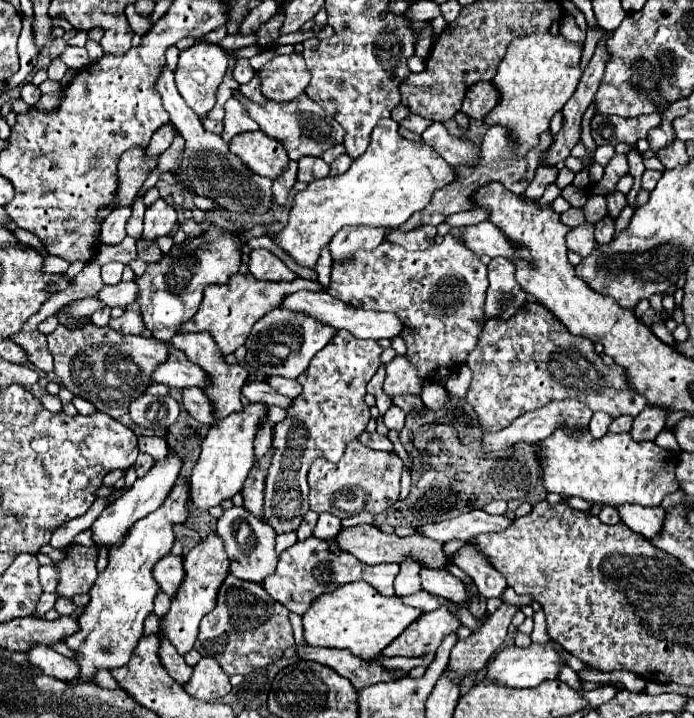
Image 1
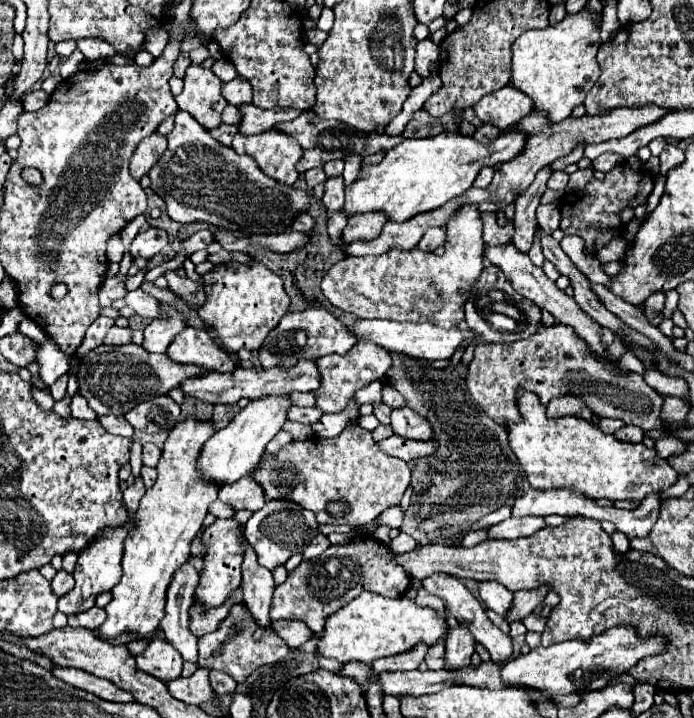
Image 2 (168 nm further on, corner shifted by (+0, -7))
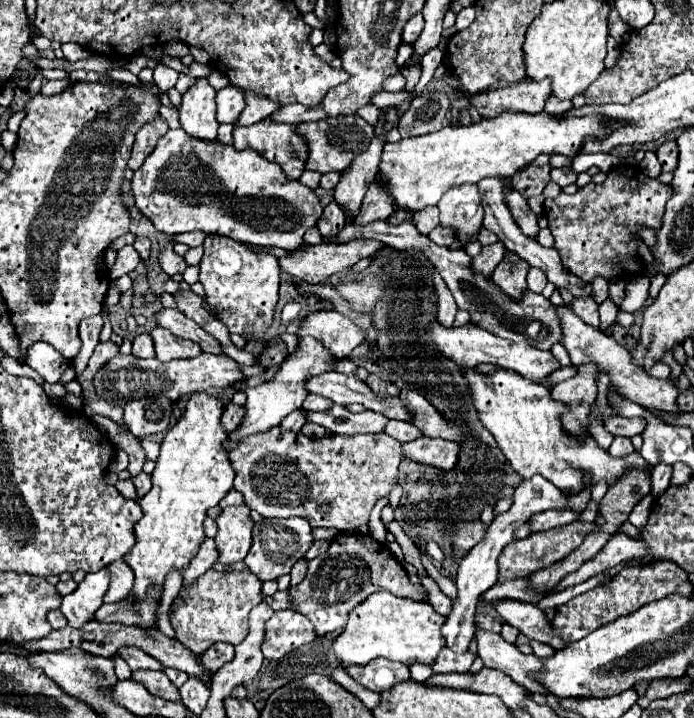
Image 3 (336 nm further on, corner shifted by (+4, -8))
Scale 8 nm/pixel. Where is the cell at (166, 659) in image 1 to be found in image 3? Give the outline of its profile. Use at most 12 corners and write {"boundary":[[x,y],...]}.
{"boundary":[[121,647],[117,655],[131,671],[163,669],[157,659],[137,647]]}

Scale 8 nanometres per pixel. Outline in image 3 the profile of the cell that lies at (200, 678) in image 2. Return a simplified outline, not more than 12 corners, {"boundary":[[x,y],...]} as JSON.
{"boundary":[[133,671],[151,695],[179,701],[179,689],[163,671]]}

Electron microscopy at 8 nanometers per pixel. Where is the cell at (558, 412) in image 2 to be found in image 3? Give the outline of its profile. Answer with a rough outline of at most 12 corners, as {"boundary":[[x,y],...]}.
{"boundary":[[593,363],[579,365],[575,377],[553,387],[561,403],[595,403]]}

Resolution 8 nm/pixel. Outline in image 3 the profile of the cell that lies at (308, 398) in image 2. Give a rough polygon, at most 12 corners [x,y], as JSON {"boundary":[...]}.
{"boundary":[[309,395],[303,403],[305,411],[327,411],[333,401]]}

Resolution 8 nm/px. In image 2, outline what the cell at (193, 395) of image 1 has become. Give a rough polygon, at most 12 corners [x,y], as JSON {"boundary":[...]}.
{"boundary":[[217,404],[211,414],[215,430],[233,420],[241,408],[237,404]]}

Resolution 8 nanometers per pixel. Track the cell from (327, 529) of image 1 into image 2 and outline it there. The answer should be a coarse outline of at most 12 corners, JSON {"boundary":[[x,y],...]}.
{"boundary":[[317,534],[303,558],[317,558],[329,546],[325,534]]}

